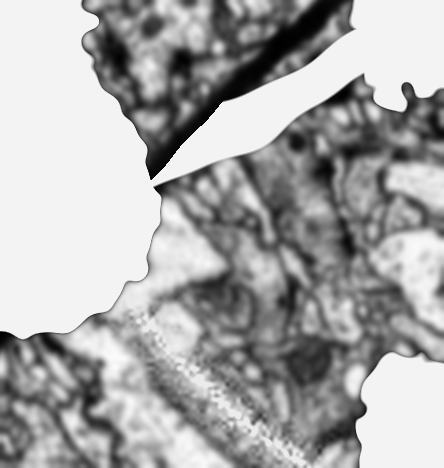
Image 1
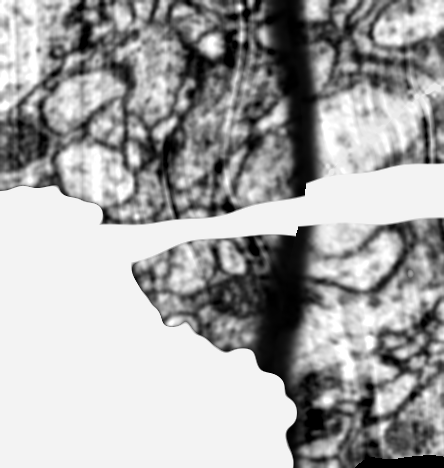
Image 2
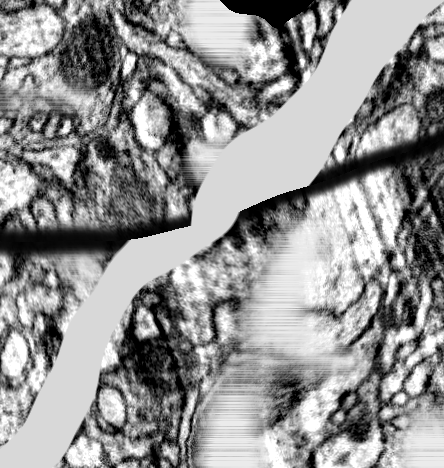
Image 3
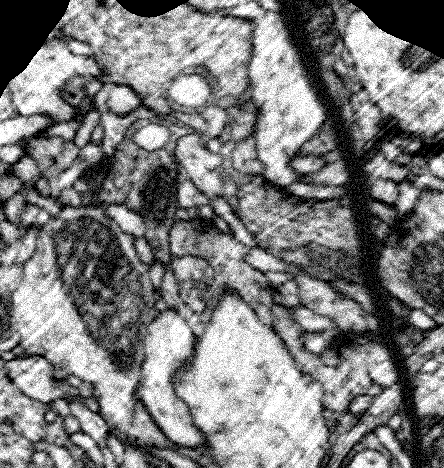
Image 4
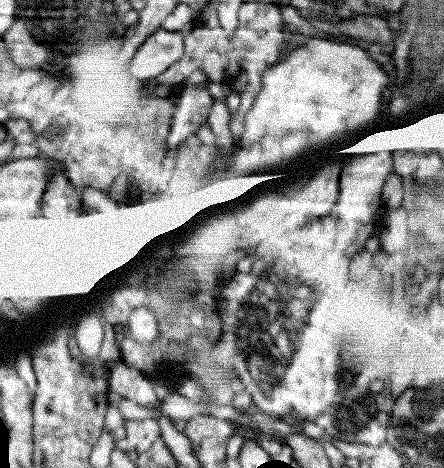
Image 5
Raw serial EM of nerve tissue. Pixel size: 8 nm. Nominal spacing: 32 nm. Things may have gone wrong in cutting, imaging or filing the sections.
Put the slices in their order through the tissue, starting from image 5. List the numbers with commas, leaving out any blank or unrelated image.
5, 2, 1, 4, 3

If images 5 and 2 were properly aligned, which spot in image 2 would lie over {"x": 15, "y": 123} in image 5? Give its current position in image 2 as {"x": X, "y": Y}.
{"x": 97, "y": 28}

